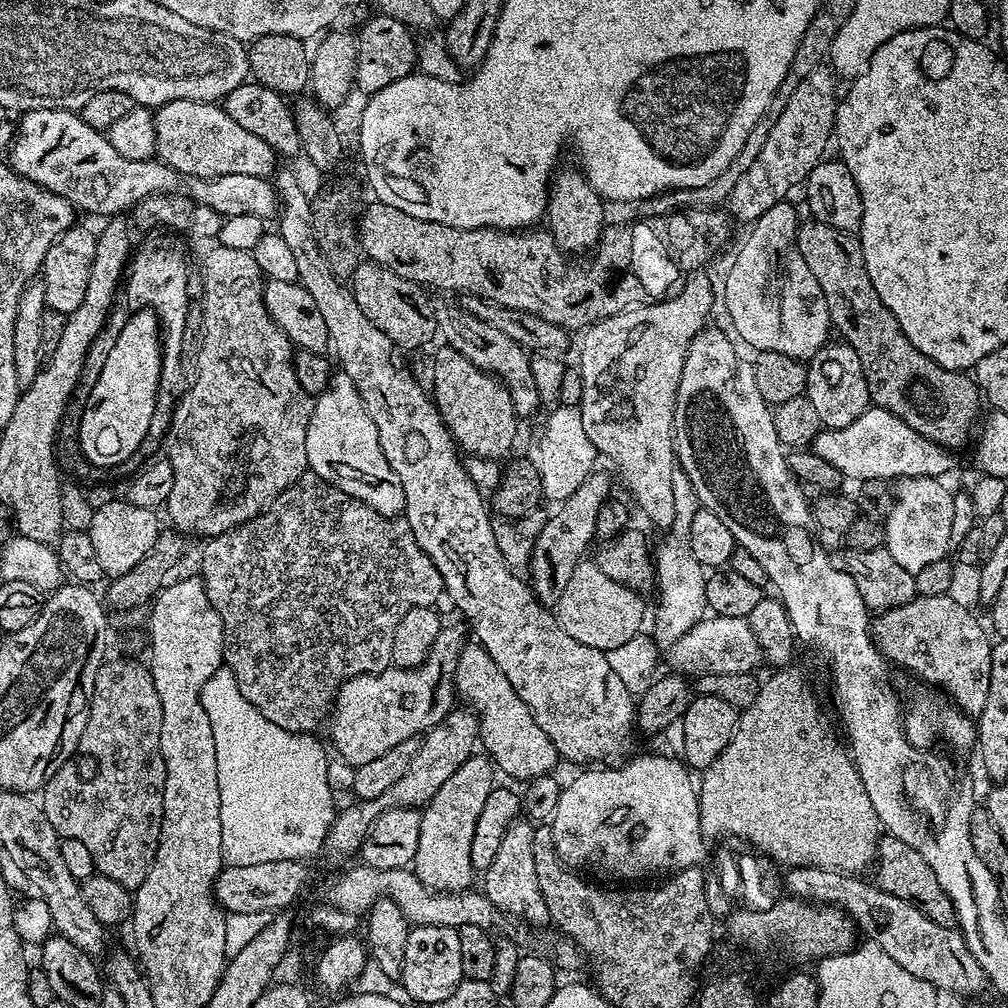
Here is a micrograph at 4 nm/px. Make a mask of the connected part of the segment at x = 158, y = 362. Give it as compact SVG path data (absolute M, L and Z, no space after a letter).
M151 310L133 311L126 326L122 326L122 334L118 334L118 342L114 342L106 357L102 374L98 374L98 382L94 382L94 390L90 390L82 414L80 449L97 470L126 462L126 458L142 446L142 438L146 438L146 430L150 430L150 418L154 418L163 365L160 320Z

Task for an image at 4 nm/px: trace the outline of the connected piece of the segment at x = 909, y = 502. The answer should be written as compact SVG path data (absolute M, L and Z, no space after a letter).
M901 476L894 484L894 499L887 519L883 521L884 547L902 566L916 573L930 562L945 559L950 551L950 526L954 519L954 492L934 476Z

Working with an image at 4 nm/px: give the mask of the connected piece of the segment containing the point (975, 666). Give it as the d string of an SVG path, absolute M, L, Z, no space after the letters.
M916 595L902 606L888 608L871 621L872 639L893 665L901 664L926 683L945 688L951 703L964 715L976 718L986 706L986 694L990 694L993 641L988 640L989 633L986 628L984 633L975 614L954 597Z

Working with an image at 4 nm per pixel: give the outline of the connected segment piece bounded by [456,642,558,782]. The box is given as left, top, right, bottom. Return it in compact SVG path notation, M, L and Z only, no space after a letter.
M478 642L465 643L458 658L456 696L464 699L468 703L465 705L476 713L480 722L479 743L501 773L504 771L519 782L527 782L553 771L552 767L558 761L554 742L550 742L546 730L534 722L530 706L518 698L514 686L506 682L506 674L498 670L498 662L494 662Z

